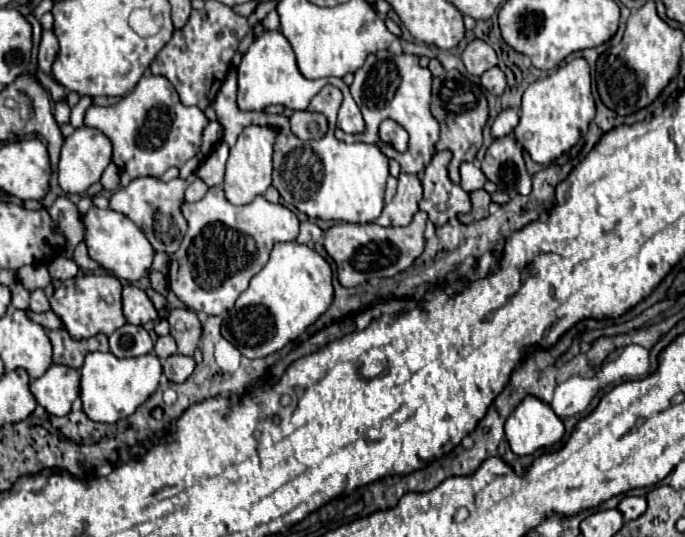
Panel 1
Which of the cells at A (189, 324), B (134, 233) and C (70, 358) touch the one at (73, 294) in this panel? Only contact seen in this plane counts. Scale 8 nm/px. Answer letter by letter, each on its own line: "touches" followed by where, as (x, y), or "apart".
A: apart
B: touches (114, 274)
C: touches (85, 338)

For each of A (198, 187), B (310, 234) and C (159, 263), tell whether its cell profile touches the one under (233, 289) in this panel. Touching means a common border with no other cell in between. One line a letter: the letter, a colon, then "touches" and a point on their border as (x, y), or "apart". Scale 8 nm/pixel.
A: touches (200, 199)
B: touches (298, 231)
C: touches (169, 264)

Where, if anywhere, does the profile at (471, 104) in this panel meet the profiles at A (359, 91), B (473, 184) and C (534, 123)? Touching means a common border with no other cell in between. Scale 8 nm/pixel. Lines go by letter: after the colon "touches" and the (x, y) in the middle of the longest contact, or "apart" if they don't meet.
A: touches (433, 115)
B: touches (459, 169)
C: apart

